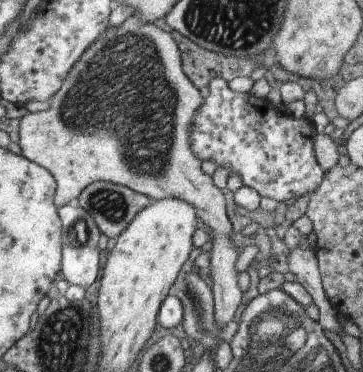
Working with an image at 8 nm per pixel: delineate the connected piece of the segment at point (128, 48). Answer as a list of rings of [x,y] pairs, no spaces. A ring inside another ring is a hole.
[[[137,16],[128,17],[119,26],[113,26],[113,28],[105,28],[103,34],[93,42],[89,44],[89,48],[83,52],[77,59],[77,62],[73,63],[73,66],[69,69],[65,80],[61,83],[59,90],[50,98],[50,105],[47,110],[30,112],[18,118],[19,128],[17,128],[17,145],[20,149],[20,154],[23,158],[30,160],[32,163],[38,164],[41,168],[45,168],[47,172],[51,173],[53,180],[55,181],[55,192],[53,196],[53,204],[58,209],[65,206],[67,203],[74,203],[78,198],[81,191],[92,182],[105,181],[111,184],[118,184],[133,190],[133,192],[142,194],[150,198],[151,200],[163,200],[163,198],[174,198],[175,200],[182,200],[185,204],[191,204],[195,208],[195,216],[197,220],[200,220],[210,229],[207,234],[207,240],[211,248],[207,251],[208,271],[207,276],[211,279],[211,292],[213,293],[214,302],[214,314],[215,324],[217,328],[223,328],[229,320],[233,320],[239,304],[241,304],[241,290],[237,285],[235,262],[238,256],[238,250],[234,242],[234,233],[231,228],[231,224],[225,215],[225,205],[223,202],[223,193],[219,190],[211,180],[211,177],[203,174],[201,170],[201,160],[191,152],[191,144],[189,144],[189,128],[193,124],[193,116],[195,112],[199,110],[203,97],[195,88],[194,84],[185,74],[183,74],[183,68],[181,68],[181,56],[179,56],[179,49],[175,46],[175,41],[171,38],[171,35],[162,28],[155,28],[153,23],[143,24]]]

